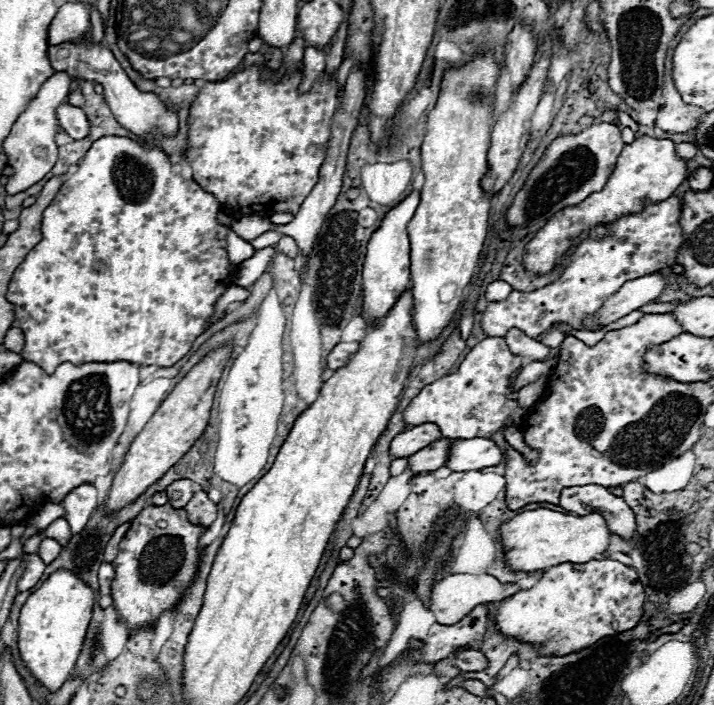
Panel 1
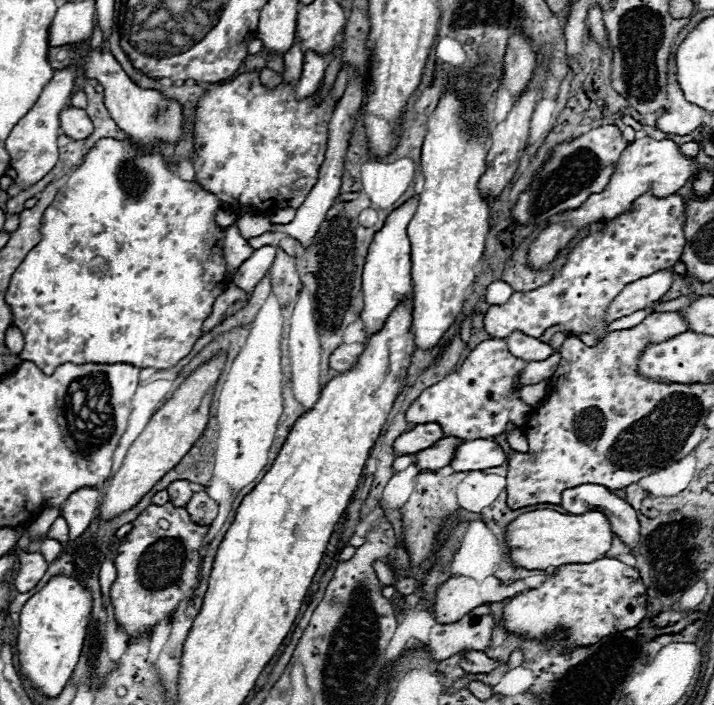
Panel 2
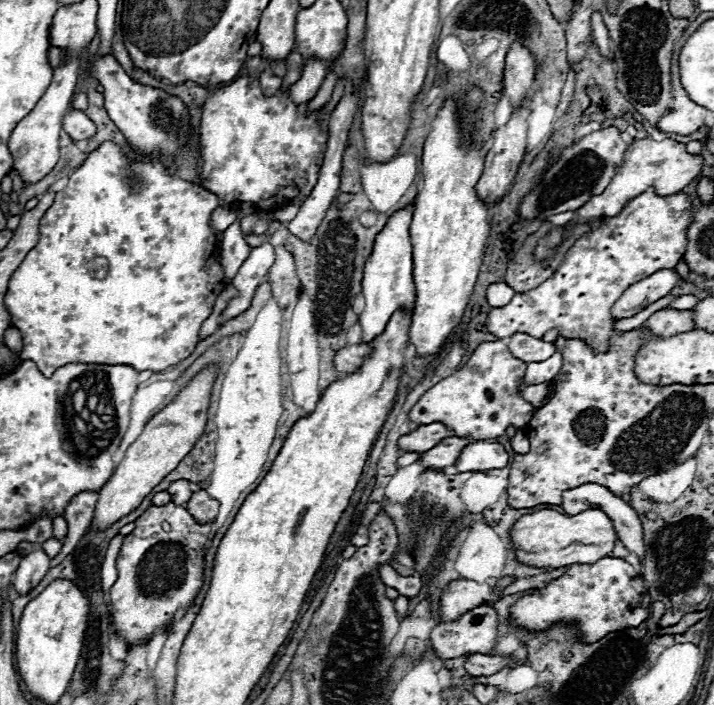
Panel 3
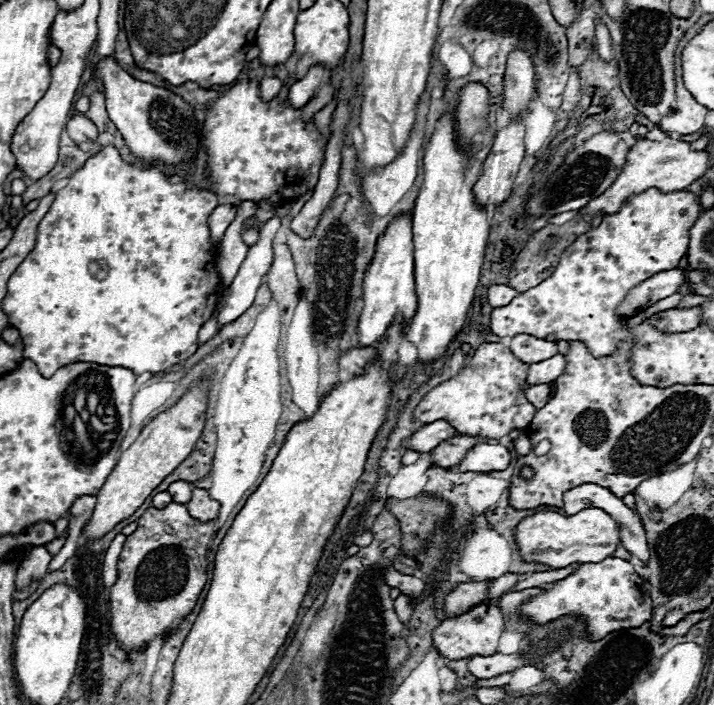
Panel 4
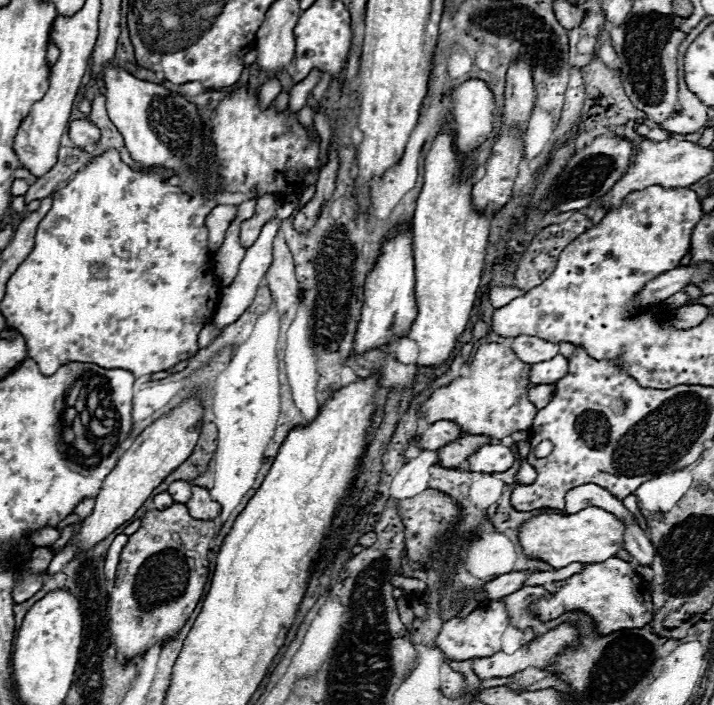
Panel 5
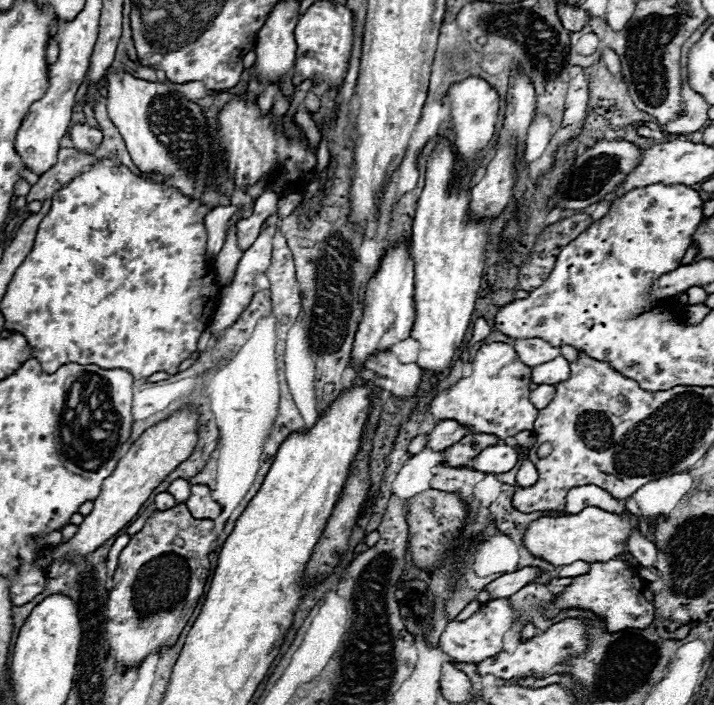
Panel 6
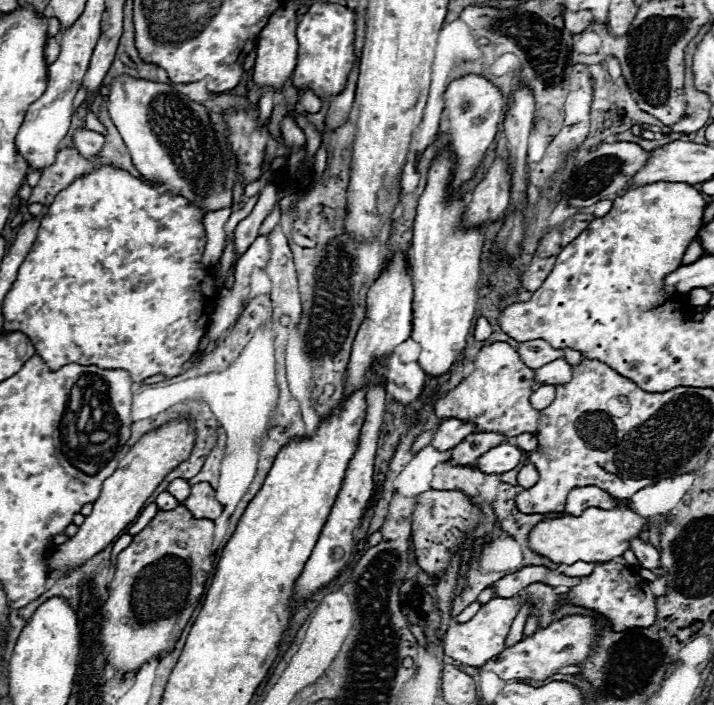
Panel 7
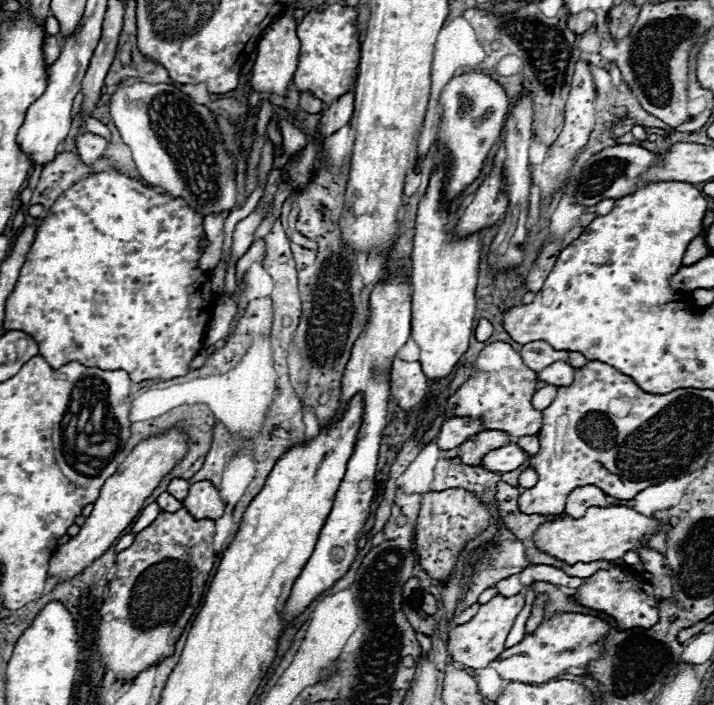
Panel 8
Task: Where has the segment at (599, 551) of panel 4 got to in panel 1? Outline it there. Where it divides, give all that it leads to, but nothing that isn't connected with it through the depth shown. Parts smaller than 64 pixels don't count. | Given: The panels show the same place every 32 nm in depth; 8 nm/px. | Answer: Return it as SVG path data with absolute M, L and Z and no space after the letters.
M536 508L536 510L526 510L522 514L516 514L512 520L500 524L504 562L506 568L512 572L536 572L566 562L584 564L586 560L602 558L610 558L631 566L632 560L627 554L606 553L608 538L610 538L610 530L606 526L606 520L596 512L586 516L572 516L548 508Z

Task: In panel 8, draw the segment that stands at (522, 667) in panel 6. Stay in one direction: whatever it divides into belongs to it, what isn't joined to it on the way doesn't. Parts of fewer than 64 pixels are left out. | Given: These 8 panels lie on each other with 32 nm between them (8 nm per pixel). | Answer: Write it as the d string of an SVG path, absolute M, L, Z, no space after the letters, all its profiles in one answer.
M560 614L548 622L542 622L532 634L526 634L520 644L506 648L494 662L488 664L488 668L494 668L504 680L518 680L522 684L542 684L568 670L582 672L586 664L598 656L608 630L610 624L598 616Z

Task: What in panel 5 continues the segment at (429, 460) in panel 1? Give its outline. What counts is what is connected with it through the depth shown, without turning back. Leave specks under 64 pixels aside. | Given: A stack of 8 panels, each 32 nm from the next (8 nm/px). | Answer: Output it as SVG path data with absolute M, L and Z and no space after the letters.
M464 434L458 440L448 442L446 446L438 448L438 464L444 468L458 468L470 454L474 454L482 444L488 444L492 438L488 436L470 436Z

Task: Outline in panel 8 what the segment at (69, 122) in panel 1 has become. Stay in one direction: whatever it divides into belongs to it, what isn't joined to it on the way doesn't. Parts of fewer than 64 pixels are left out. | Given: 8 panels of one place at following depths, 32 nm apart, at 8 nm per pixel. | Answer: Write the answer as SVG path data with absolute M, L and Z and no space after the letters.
M84 132L84 134L76 136L76 150L86 164L94 164L98 158L102 158L102 154L106 150L106 140L98 134Z

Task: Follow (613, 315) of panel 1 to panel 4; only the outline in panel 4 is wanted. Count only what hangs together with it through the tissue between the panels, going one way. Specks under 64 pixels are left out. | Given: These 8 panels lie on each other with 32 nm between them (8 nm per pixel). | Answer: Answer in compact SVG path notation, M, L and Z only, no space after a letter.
M678 268L658 272L658 274L650 276L648 280L640 282L638 286L634 286L626 294L626 298L618 304L616 314L630 318L630 316L638 314L640 310L644 310L646 306L650 306L650 304L654 304L654 302L658 302L658 300L674 294L684 282L688 282L688 278Z

